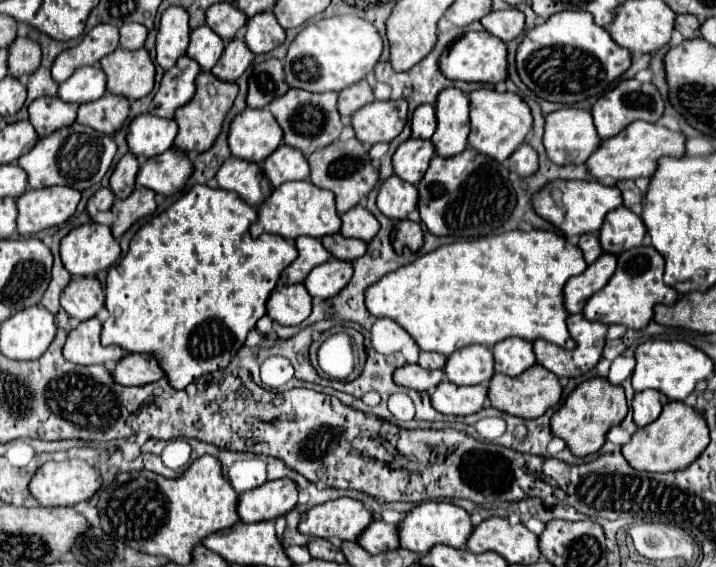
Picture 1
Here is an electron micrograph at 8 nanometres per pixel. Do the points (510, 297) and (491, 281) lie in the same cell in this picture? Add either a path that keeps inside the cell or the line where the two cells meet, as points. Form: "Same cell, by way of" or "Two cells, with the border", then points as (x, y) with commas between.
Same cell, by way of (506, 298)

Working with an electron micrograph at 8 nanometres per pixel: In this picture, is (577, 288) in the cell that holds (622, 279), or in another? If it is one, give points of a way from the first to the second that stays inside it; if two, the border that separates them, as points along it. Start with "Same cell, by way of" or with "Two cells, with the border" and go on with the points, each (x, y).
Two cells, with the border (581, 313), (588, 299), (598, 293), (598, 291), (601, 291), (614, 274), (616, 270), (616, 256)

